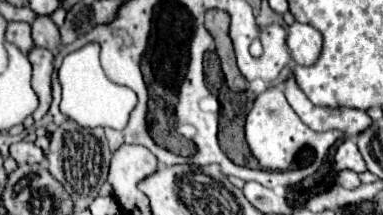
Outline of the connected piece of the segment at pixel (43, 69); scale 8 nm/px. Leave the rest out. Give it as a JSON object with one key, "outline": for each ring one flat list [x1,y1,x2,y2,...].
{"outline":[[43,48,29,52,29,62,33,66,33,90,39,96,39,106,33,112,35,122,41,120,51,104,51,72,53,72,53,54]]}

